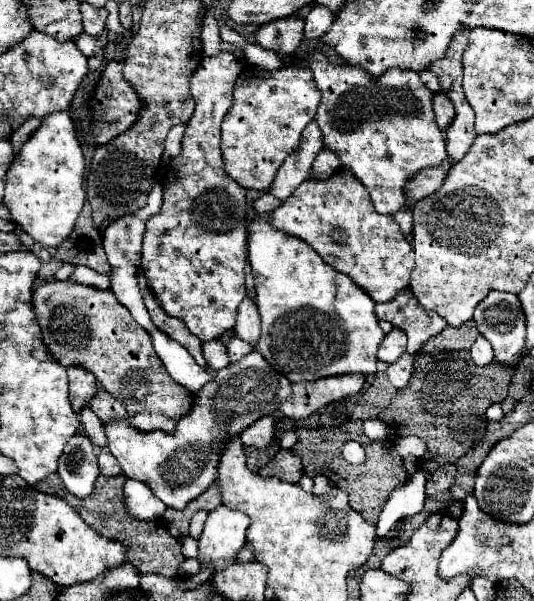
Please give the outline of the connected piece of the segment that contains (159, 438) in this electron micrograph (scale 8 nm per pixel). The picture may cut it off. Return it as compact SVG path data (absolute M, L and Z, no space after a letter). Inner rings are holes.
M252 351L246 357L242 357L242 361L238 361L236 365L230 365L230 367L218 371L216 377L208 385L202 387L200 397L194 401L192 411L186 417L182 417L182 421L178 421L178 429L174 433L164 433L164 431L144 433L144 431L138 431L138 429L130 427L122 419L102 421L102 429L106 433L110 451L118 459L118 463L122 465L122 471L126 473L126 477L144 481L154 491L154 495L162 503L166 503L168 507L184 509L192 499L202 495L214 483L216 465L218 465L220 451L222 451L224 443L232 435L242 433L256 419L260 419L268 413L274 413L278 409L278 405L286 397L290 397L290 389L292 389L292 383L282 373L278 373L258 351Z

